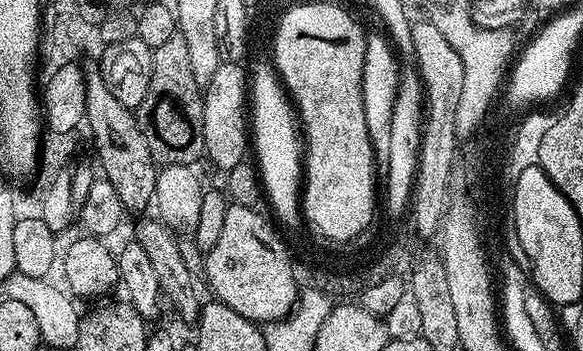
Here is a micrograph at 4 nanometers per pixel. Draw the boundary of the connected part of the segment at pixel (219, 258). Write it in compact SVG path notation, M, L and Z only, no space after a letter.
M232 203L226 209L226 222L222 224L222 234L214 245L214 249L206 252L205 273L206 283L212 286L212 291L219 302L230 305L234 313L246 317L257 325L277 323L291 313L296 306L298 286L296 275L292 272L292 259L288 256L288 247L280 240L281 232L271 223L264 220L265 216L254 209L246 209L242 205Z

